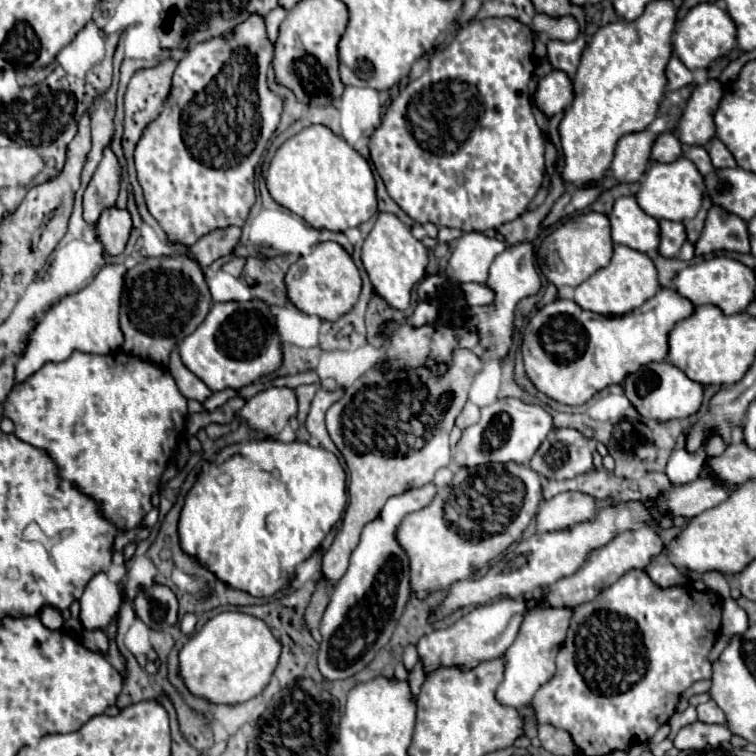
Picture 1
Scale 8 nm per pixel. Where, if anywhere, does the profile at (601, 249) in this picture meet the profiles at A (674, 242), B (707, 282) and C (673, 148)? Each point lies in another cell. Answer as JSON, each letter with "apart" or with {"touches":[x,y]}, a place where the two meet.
{"A":"apart","B":"apart","C":"apart"}

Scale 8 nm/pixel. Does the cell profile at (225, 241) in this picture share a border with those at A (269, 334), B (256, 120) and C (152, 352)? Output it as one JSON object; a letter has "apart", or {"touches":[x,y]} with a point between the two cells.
{"A":"apart","B":{"touches":[213,230]},"C":{"touches":[197,261]}}

